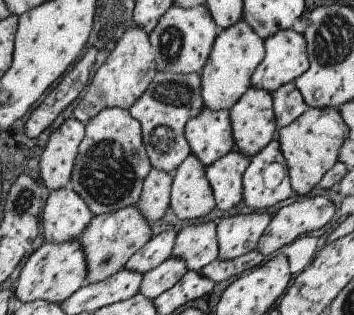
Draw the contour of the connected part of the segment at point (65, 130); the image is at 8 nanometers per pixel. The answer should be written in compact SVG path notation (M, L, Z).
M68 119L50 136L39 163L44 186L56 191L69 186L85 124Z

